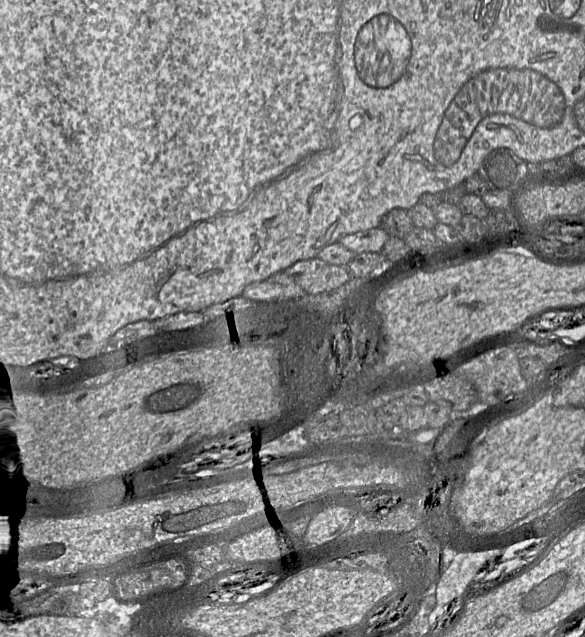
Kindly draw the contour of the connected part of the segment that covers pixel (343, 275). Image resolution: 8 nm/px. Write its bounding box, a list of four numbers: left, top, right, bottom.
[283,257,351,294]

